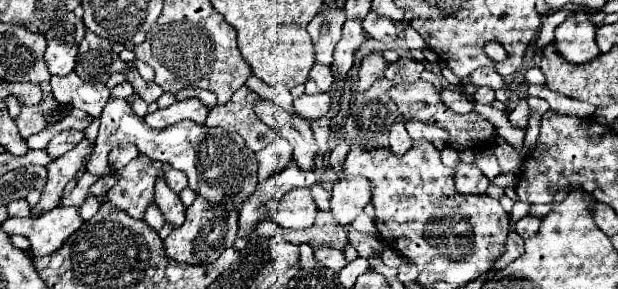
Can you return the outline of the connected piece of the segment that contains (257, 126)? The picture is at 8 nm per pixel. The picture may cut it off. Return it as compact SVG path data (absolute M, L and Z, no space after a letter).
M241 86L225 106L215 106L209 112L205 124L237 132L239 136L243 136L245 144L253 152L257 152L273 142L275 132L255 116L253 100L257 100L257 94Z

